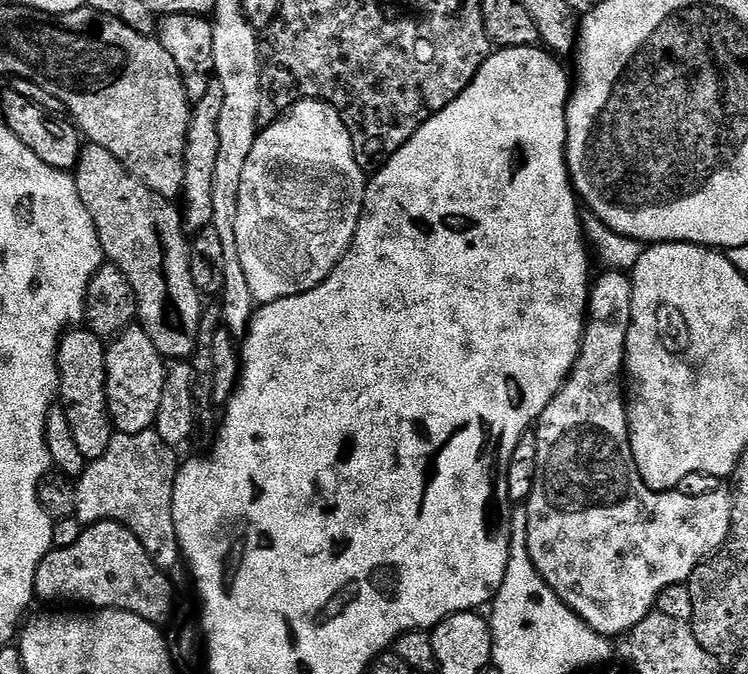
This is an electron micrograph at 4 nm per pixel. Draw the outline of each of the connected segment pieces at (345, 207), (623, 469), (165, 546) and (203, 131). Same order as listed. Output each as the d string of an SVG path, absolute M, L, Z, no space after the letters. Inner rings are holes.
M300 100L288 109L286 115L275 120L273 124L259 133L254 148L246 160L242 171L242 186L238 195L238 220L235 233L238 240L238 258L242 262L242 270L246 273L246 282L250 286L250 294L254 294L257 305L278 302L282 298L301 296L317 288L328 275L338 266L338 262L352 244L354 234L358 230L358 222L364 213L364 190L366 187L366 172L358 166L354 158L354 146L350 142L350 130L342 122L336 111L325 104L323 100Z
M601 271L601 276L591 281L588 294L588 319L584 322L584 337L580 343L580 353L574 362L572 372L566 378L566 382L554 394L550 406L541 414L535 425L536 441L538 442L538 458L536 459L536 473L534 474L534 490L530 490L530 498L526 502L526 542L528 553L538 570L538 574L562 598L562 602L586 626L590 626L598 634L609 638L623 637L631 632L642 618L649 616L657 607L656 599L667 588L675 584L687 585L688 580L694 574L694 570L701 562L707 560L714 552L719 552L720 547L728 540L728 531L732 529L732 501L727 487L716 488L713 492L700 492L697 496L687 496L684 490L671 492L653 492L642 482L642 478L636 469L634 454L628 437L628 405L626 403L626 373L624 371L624 355L626 354L626 338L632 321L632 281L625 273L613 271Z
M155 430L138 434L116 432L110 446L106 446L106 454L91 461L75 481L76 519L85 526L103 520L126 526L146 546L146 554L159 568L172 570L182 560L172 513L176 452L173 445L162 442Z
M217 81L207 88L206 94L195 101L192 117L186 134L186 154L184 155L184 190L182 193L182 219L189 233L195 234L203 228L212 226L213 215L213 181L214 166L218 153L218 122L221 120L221 109L224 93Z

